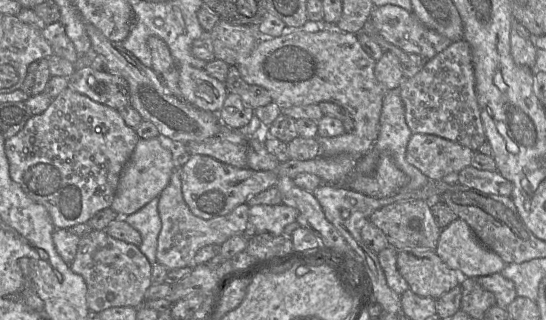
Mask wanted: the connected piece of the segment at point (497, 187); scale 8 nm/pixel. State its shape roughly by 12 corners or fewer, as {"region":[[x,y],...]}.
{"region":[[472,165],[458,181],[487,194],[510,197],[513,184],[498,171]]}

